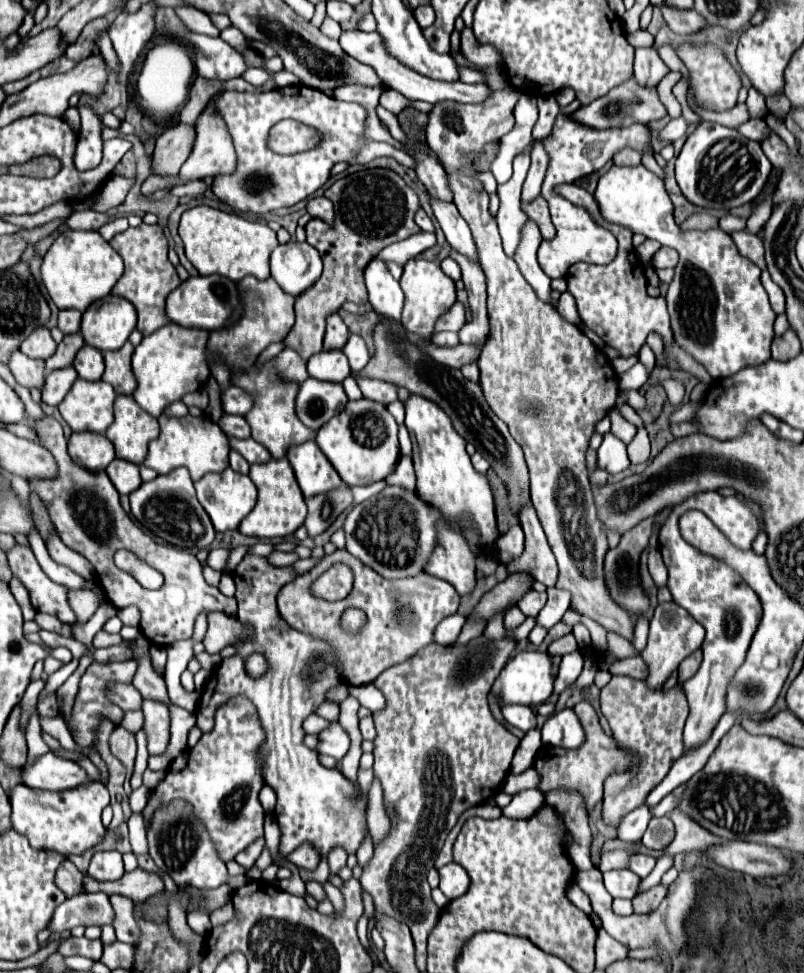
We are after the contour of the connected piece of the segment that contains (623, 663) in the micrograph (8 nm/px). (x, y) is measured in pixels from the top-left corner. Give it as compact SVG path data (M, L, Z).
M640 656L626 658L626 660L616 660L608 668L608 672L612 676L630 676L630 678L636 678L636 680L644 680L646 678L646 666L644 666Z

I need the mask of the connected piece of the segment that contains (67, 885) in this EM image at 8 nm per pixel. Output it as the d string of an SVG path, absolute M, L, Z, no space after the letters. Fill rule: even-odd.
M66 860L60 868L58 868L58 872L56 872L56 884L58 884L58 888L70 898L70 896L76 896L76 894L80 894L80 892L84 892L84 882L82 882L82 874L76 870L76 866L70 862L70 860Z

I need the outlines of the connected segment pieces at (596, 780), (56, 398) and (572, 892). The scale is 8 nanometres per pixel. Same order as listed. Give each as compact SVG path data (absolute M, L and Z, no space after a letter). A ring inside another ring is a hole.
M580 702L576 704L574 712L578 714L584 730L586 730L586 744L582 744L576 750L564 750L564 748L554 748L554 746L542 746L538 750L536 756L536 770L542 776L540 782L540 790L548 792L554 788L568 788L568 790L578 790L584 800L586 800L587 814L589 814L596 802L602 800L602 784L604 780L614 774L614 772L624 772L632 768L634 754L626 748L620 748L612 736L604 734L600 722L598 722L598 714L594 712L594 708L588 702ZM542 764L544 764L544 774L542 774Z
M68 366L64 370L50 372L46 376L46 384L42 390L42 402L50 404L50 406L58 406L62 402L62 398L66 396L66 392L72 388L76 378L78 378L78 374L72 366Z
M572 884L570 888L568 888L568 898L570 898L570 902L574 904L574 906L578 906L582 912L586 912L586 914L592 914L592 906L590 906L590 900L588 900L588 896L578 888L578 884Z

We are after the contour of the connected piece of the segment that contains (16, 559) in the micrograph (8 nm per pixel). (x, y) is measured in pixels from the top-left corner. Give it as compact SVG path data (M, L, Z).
M16 544L8 552L8 562L10 562L12 574L16 578L20 578L22 584L26 586L26 590L30 592L30 602L36 612L58 616L66 624L76 622L76 614L72 612L68 598L66 598L68 588L52 582L42 572L40 564L36 562L36 558L32 554L32 548Z

